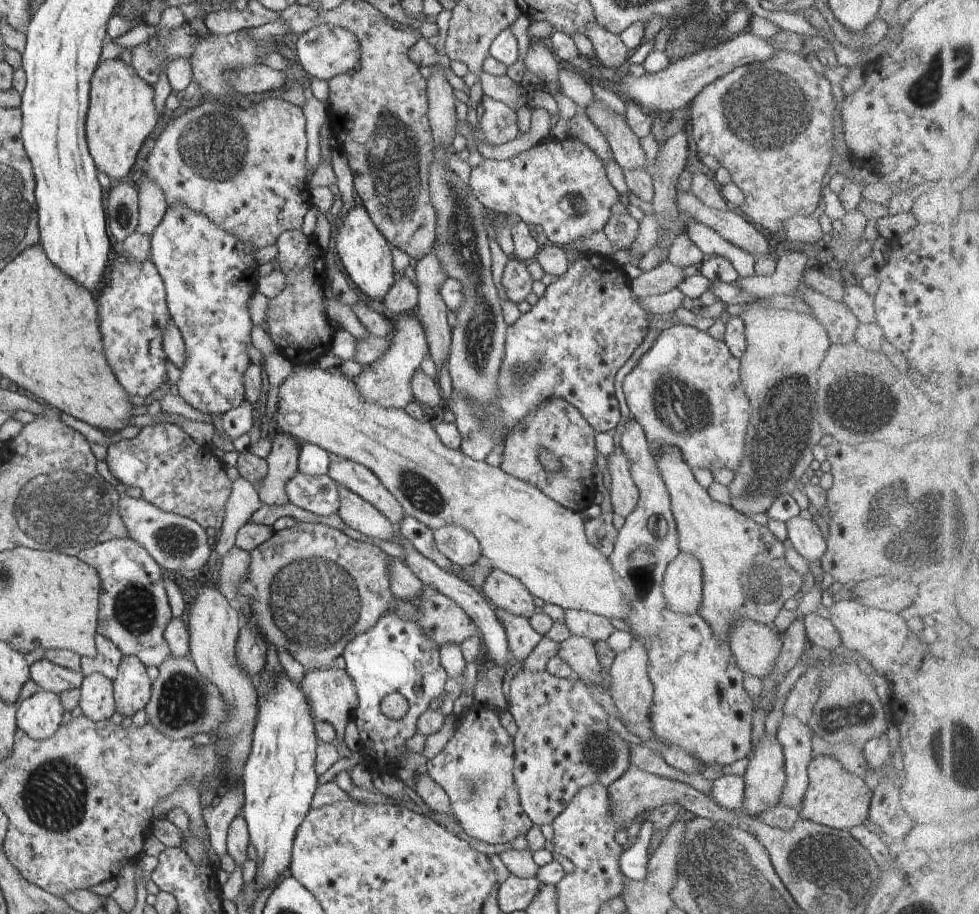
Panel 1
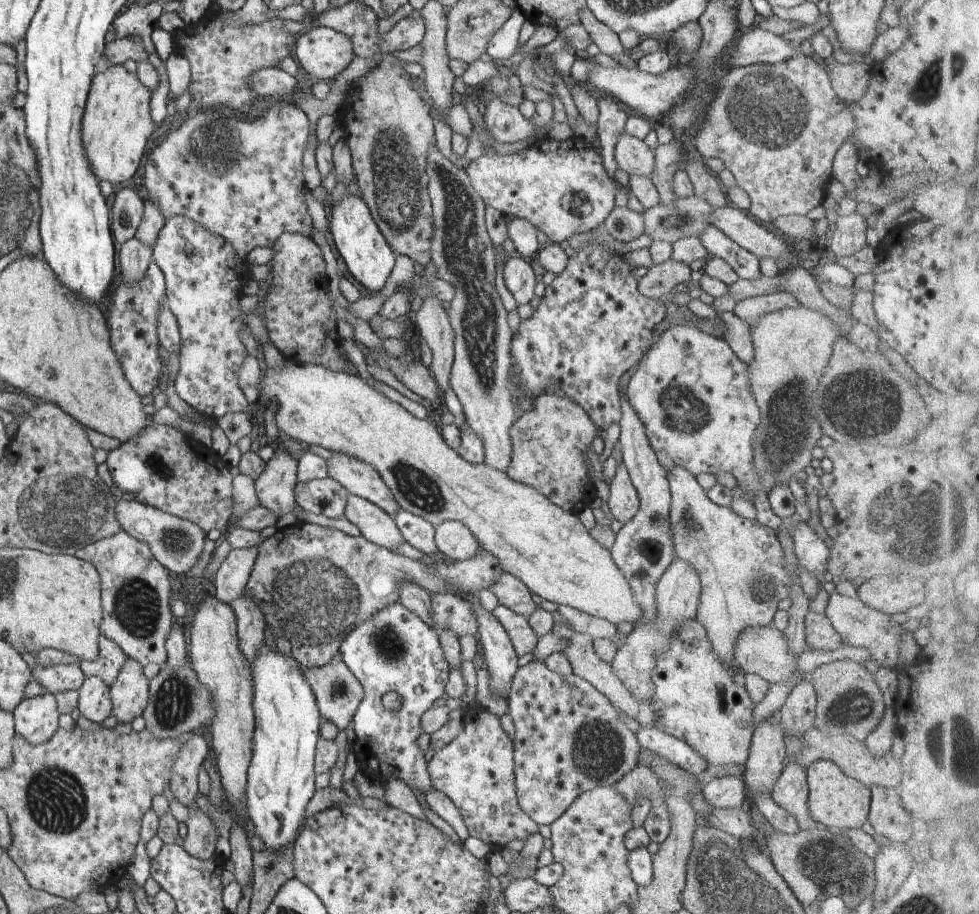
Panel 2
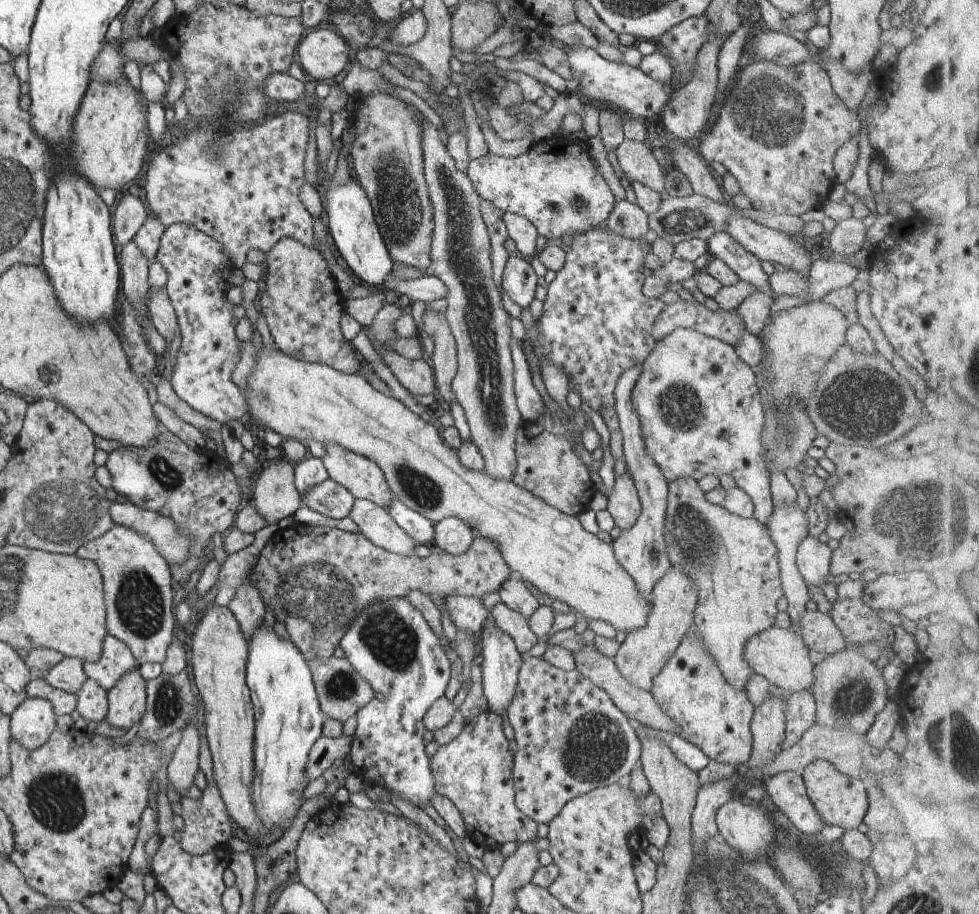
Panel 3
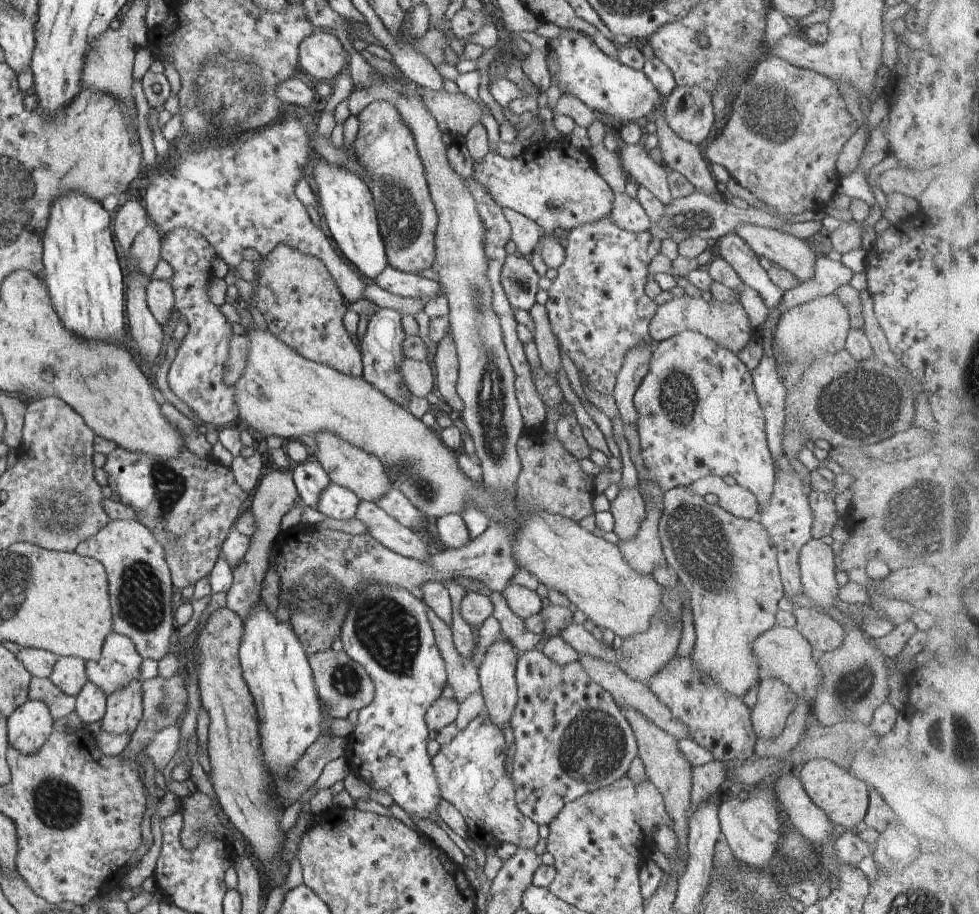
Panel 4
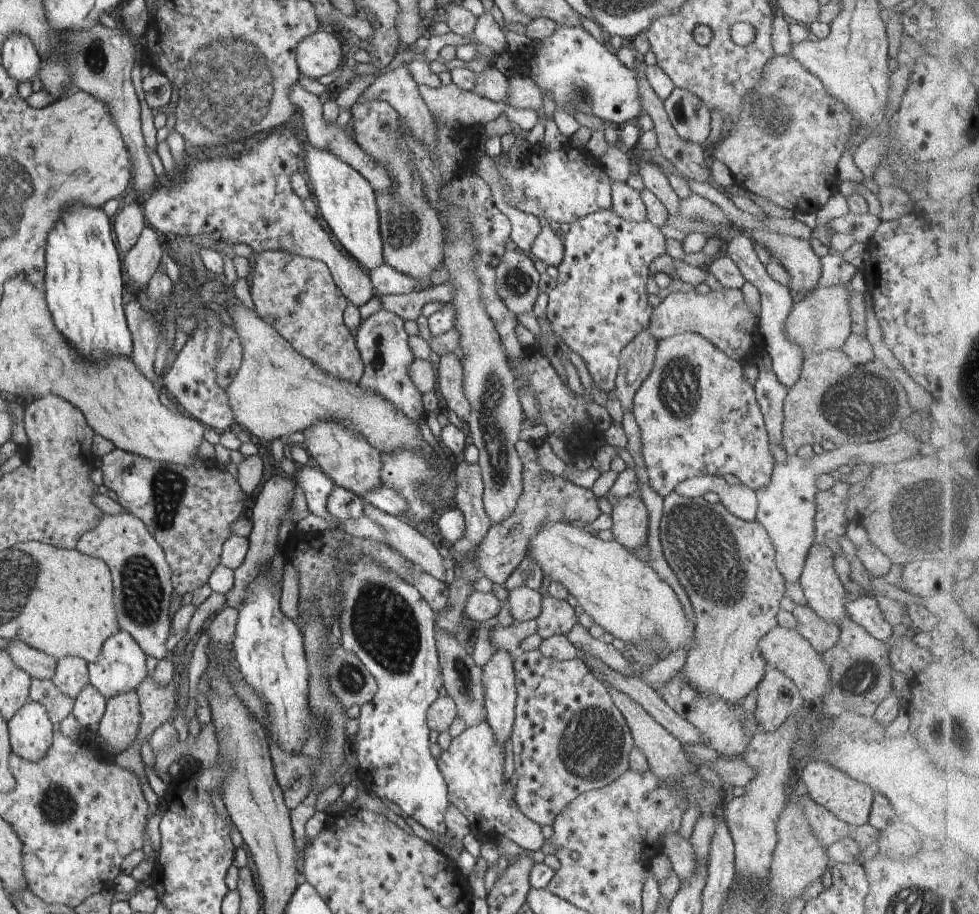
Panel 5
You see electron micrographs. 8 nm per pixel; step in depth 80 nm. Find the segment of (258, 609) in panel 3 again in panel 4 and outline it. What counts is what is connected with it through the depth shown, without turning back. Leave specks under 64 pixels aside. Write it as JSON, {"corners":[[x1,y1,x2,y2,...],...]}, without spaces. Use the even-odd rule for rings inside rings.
{"corners":[[278,468,263,474,253,489,250,511,252,512,256,529,250,536,248,549,239,564,232,570,232,583,227,592,225,592,226,607,231,609,241,621,248,617,252,607,260,600,259,584,261,584,263,576,268,570,273,540,280,532,279,521,283,518,283,514,300,500,292,481,291,468]]}

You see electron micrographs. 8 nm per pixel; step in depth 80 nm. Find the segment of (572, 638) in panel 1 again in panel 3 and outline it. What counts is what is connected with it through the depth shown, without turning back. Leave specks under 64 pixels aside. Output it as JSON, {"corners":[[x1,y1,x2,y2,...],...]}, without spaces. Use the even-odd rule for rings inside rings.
{"corners":[[589,628,580,633,582,647,572,651,574,668,579,674,582,674,589,682,592,682,597,688,605,691,605,694,611,699,611,702,626,716,628,720,637,725,648,726,654,731,662,730,669,736,674,732,674,726,671,719,657,706,655,699,649,691,642,691,629,684,617,670,613,658,602,655,595,649,593,638,595,634]]}

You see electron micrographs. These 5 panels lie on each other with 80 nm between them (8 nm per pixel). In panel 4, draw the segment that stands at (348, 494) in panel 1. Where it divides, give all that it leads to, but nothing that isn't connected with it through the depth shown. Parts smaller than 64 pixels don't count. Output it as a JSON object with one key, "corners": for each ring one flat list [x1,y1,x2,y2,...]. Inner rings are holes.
{"corners":[[359,501,354,518,364,524,367,534,371,535,381,546,398,555,424,561,429,556,427,553,432,550,431,545,428,550,425,549,429,541,406,529,375,503]]}

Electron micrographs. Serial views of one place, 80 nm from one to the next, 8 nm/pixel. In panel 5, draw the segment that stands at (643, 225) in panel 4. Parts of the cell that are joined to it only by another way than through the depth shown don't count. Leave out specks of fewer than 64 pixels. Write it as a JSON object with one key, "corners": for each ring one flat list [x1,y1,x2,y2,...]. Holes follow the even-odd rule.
{"corners":[[610,183,610,210,621,220,643,223,646,220,644,204,640,194,631,190,626,183]]}

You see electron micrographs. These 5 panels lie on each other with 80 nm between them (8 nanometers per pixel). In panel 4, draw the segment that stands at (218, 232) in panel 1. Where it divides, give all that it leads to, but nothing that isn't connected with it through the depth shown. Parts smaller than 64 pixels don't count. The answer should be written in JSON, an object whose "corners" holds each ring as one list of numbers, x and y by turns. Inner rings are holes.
{"corners":[[173,226,160,239,159,254,171,267,172,275,168,283,172,288,174,306,181,309,182,320,187,324,187,332,176,347,175,357,167,372,168,386,203,423,206,422,209,429,234,424,238,420,234,388,222,379,232,335,231,325,218,306,213,305,205,295,212,277,209,260,216,256,215,249,204,235,188,226]]}

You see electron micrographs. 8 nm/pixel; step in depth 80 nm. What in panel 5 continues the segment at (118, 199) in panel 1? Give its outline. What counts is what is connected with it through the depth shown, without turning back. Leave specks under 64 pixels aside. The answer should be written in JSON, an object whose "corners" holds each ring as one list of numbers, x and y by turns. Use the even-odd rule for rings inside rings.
{"corners":[[136,202,123,204,123,208,115,214,112,226,117,248,120,248,123,253,127,252,145,226,141,208]]}

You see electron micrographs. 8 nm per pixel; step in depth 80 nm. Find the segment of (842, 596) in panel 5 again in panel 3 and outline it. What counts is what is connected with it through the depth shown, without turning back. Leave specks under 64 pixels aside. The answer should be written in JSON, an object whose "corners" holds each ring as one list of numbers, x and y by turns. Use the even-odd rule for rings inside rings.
{"corners":[[805,535,796,548,796,565,805,584,813,585,820,589,821,584,830,579,829,559,831,549,826,543]]}

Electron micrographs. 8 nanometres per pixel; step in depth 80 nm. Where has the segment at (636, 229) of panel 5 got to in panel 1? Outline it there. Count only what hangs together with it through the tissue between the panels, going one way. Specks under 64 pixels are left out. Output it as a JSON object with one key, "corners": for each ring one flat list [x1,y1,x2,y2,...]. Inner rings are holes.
{"corners":[[583,254,575,263,560,274,555,282,544,289,543,294,531,305,529,311,519,317,506,328,502,361,496,380,495,406,501,408,496,414,491,427,484,427,480,418,473,412,472,402,463,395,457,395,452,388,452,399,448,405,453,413,454,422,460,434,459,450,476,461,485,460,485,456,497,444,497,438,506,436,512,428,528,414,534,412,539,403,546,399,563,399,574,406,585,422,598,432,613,432,619,425,617,400,613,395,613,378,617,370,633,354,639,346,648,328,651,313,642,310,635,301,629,288,628,277,621,268,617,270,611,262,605,262,599,254]]}

